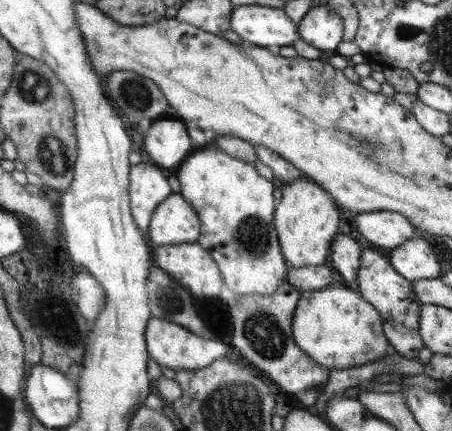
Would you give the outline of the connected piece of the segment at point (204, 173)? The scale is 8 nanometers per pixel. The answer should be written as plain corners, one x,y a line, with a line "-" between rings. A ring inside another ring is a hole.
213,147
188,155
177,171
181,197
193,208
200,223
197,243
218,265
224,286
233,293
235,300
241,296
268,295
273,293
286,275
286,261
279,247
272,224
274,216
273,188
275,183
263,178
250,163
232,158

